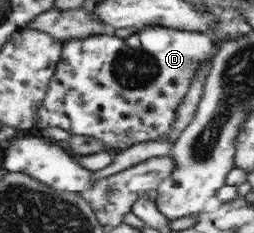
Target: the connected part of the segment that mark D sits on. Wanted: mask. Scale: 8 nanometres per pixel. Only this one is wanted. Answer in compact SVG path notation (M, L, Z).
M145 27L126 38L110 34L92 34L86 38L73 38L63 43L63 57L57 74L49 86L45 102L38 109L36 129L57 126L71 134L82 134L101 140L110 154L124 152L142 142L170 141L176 112L190 92L192 80L200 66L215 56L217 49L210 36L202 31Z

